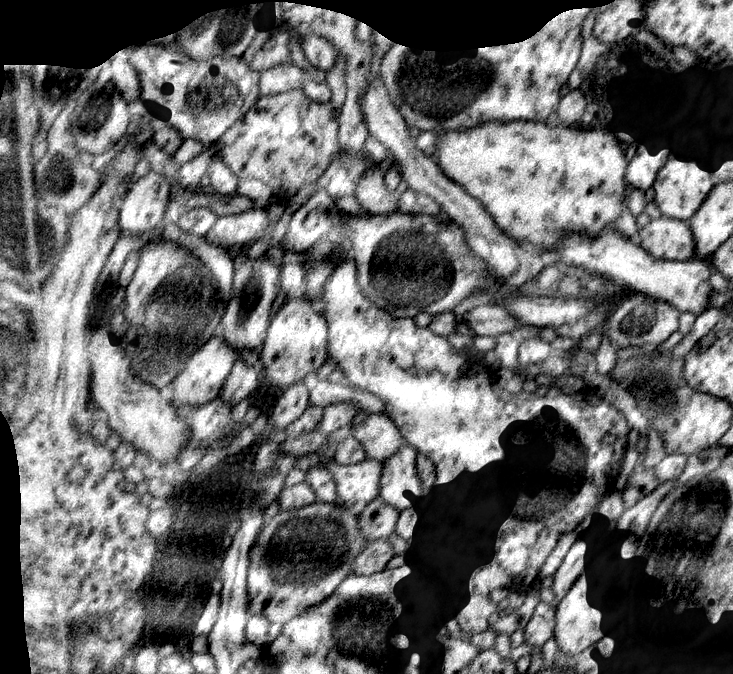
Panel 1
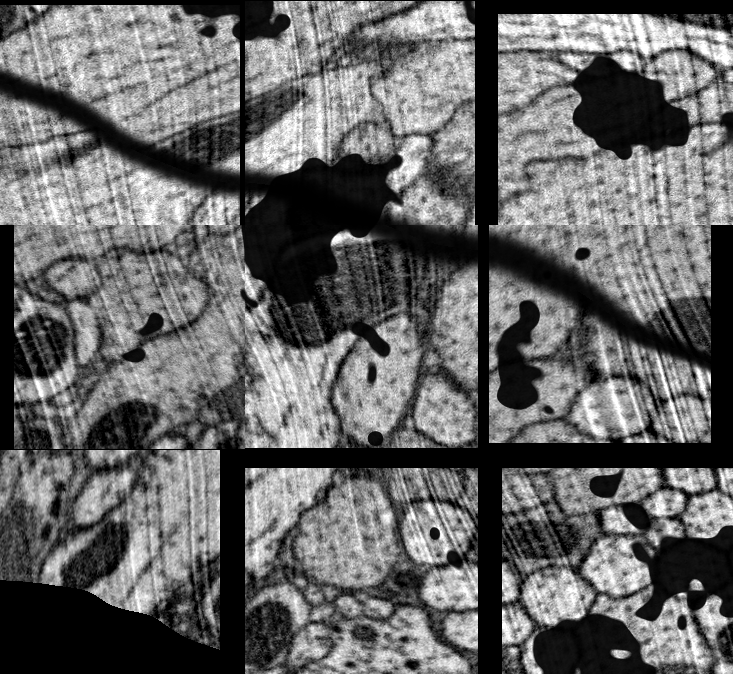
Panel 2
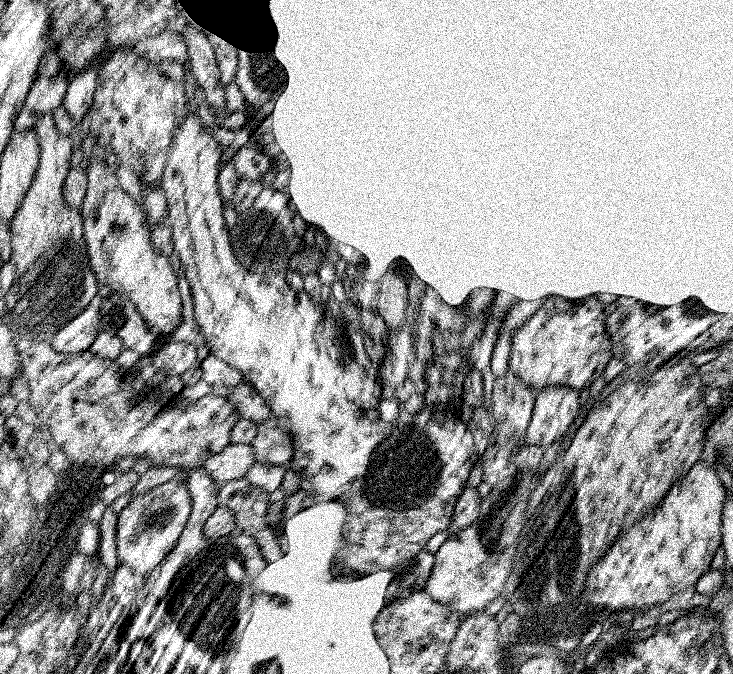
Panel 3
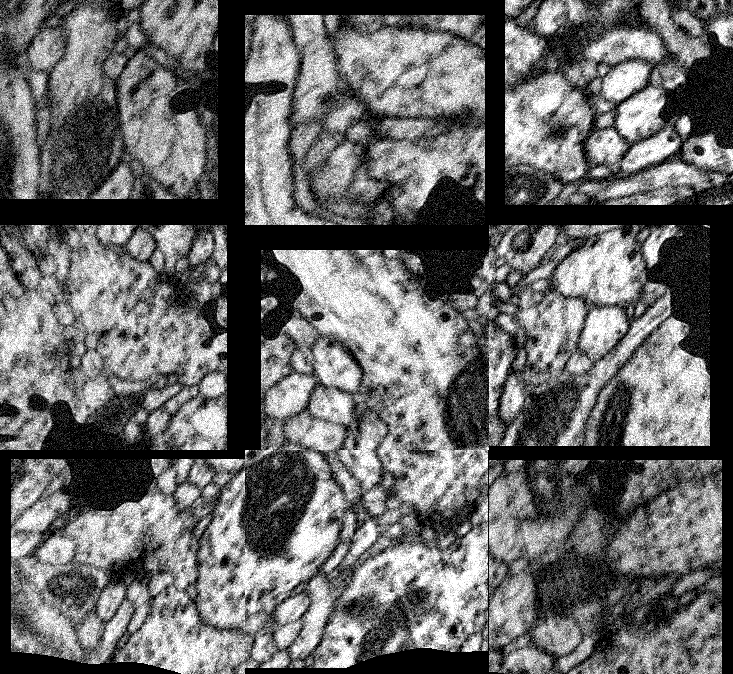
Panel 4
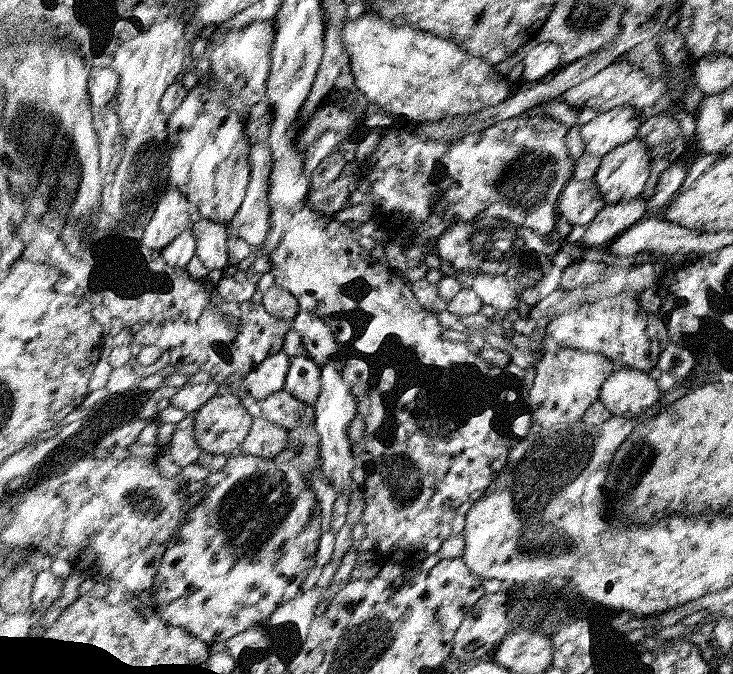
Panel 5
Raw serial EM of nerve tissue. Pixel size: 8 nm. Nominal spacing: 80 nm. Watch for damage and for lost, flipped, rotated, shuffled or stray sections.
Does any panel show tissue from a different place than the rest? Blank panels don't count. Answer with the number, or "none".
2

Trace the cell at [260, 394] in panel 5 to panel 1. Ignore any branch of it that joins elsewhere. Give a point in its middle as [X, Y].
[363, 482]

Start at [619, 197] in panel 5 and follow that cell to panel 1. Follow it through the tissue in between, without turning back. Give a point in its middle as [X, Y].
[683, 186]

